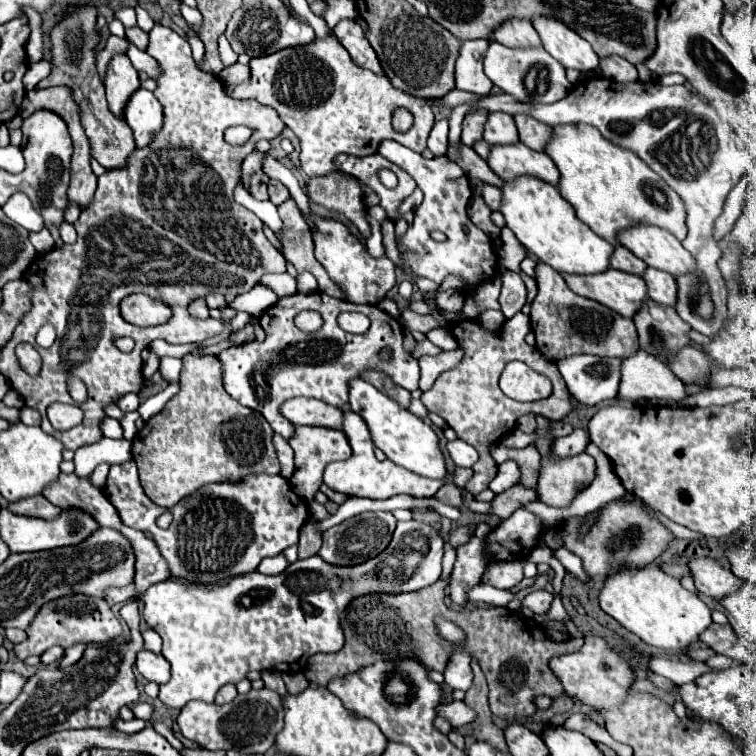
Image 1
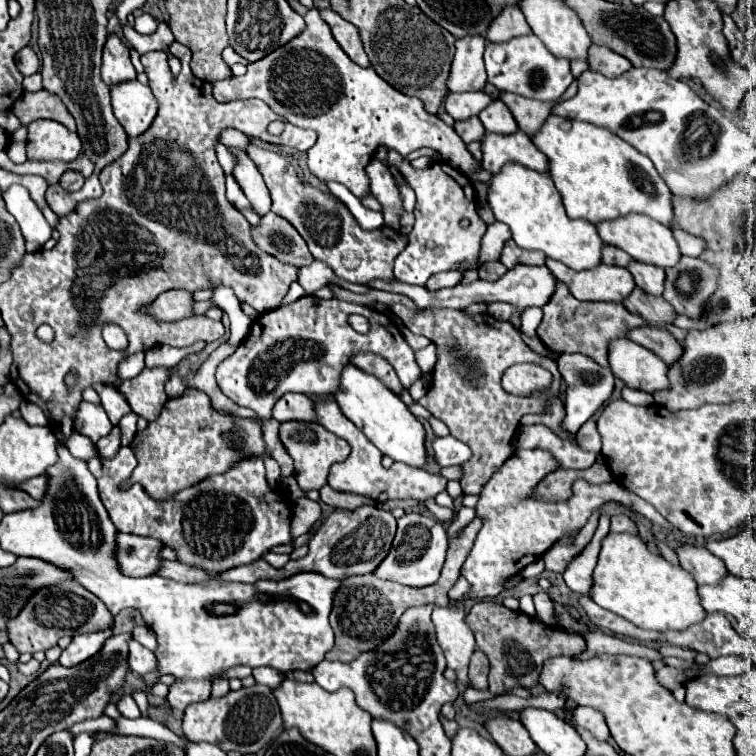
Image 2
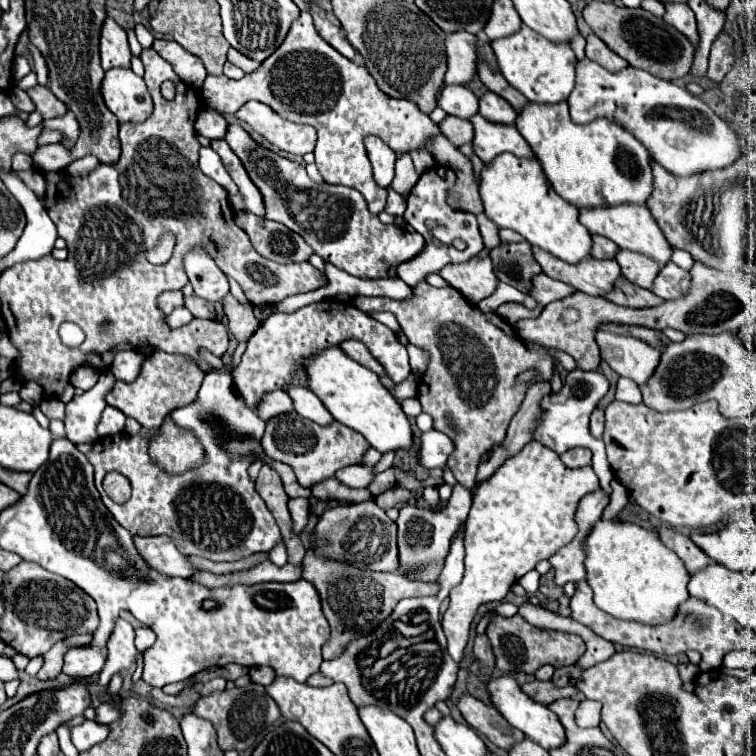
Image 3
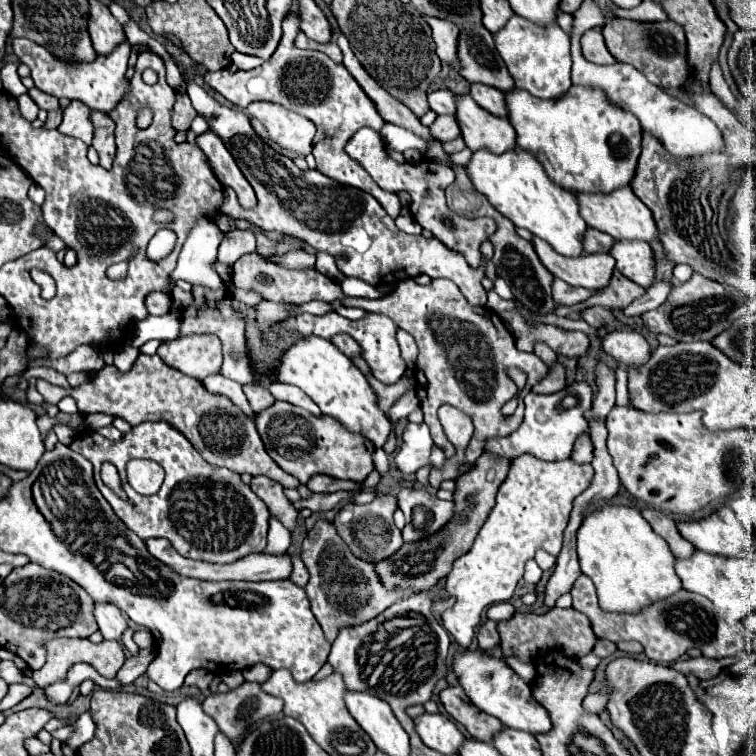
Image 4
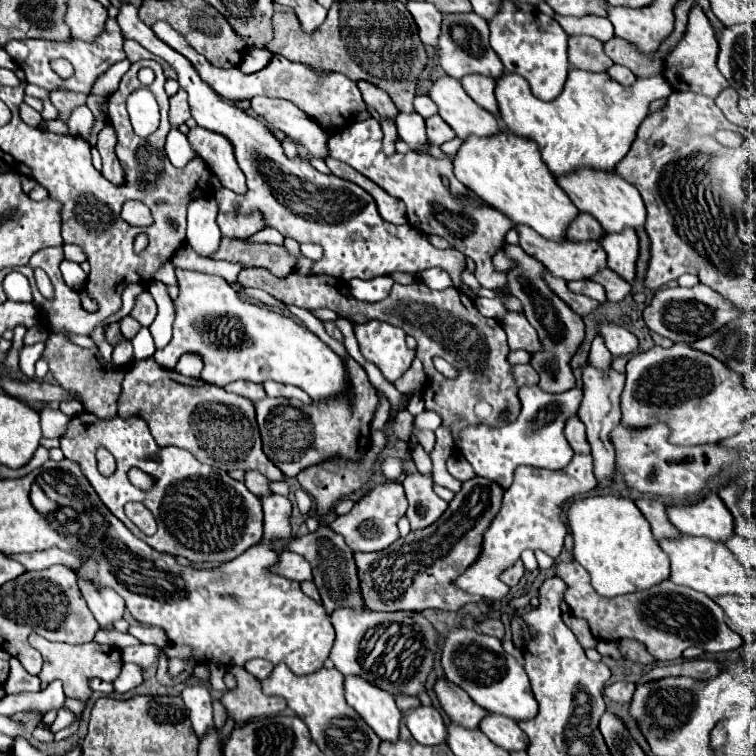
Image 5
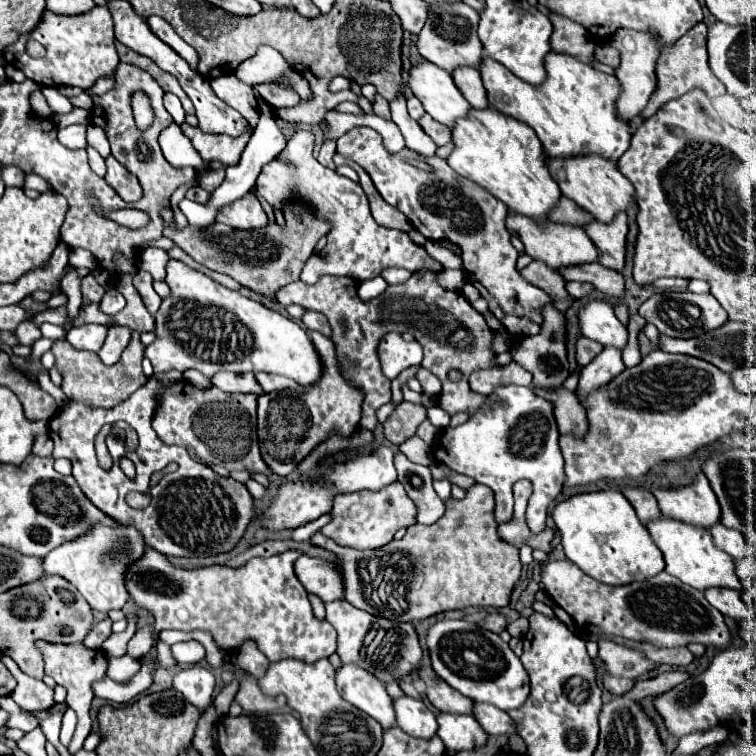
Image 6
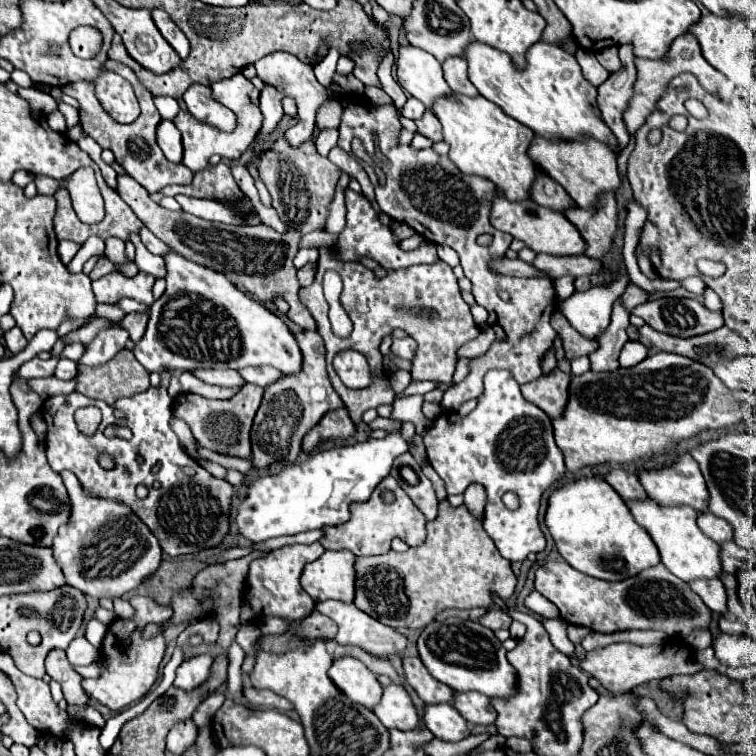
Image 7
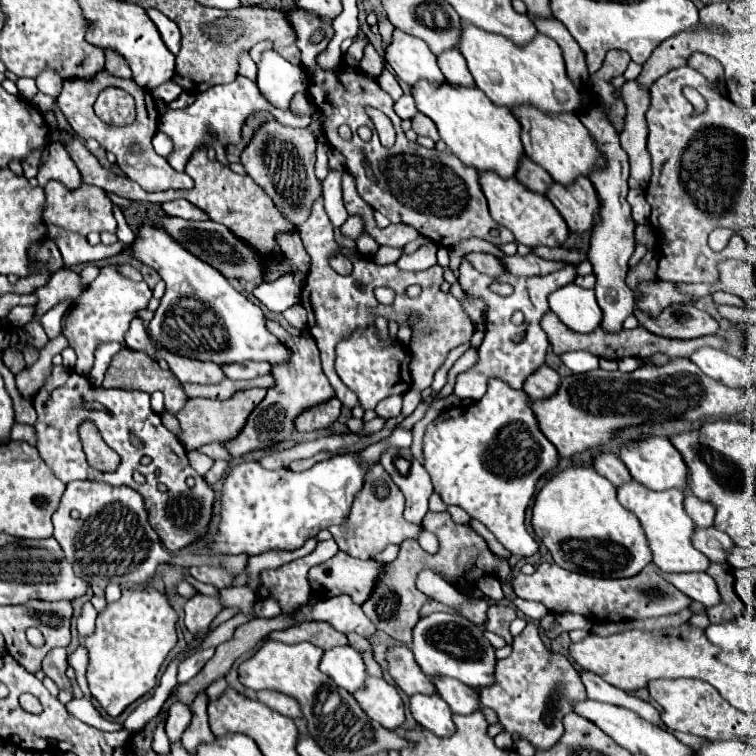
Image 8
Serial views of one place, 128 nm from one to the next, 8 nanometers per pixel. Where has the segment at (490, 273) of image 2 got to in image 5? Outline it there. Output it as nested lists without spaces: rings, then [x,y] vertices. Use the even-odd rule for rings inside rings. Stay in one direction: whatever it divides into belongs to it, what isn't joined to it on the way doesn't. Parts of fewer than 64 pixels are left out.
[[[124,4],[120,8],[118,24],[124,38],[140,42],[146,50],[160,56],[176,70],[180,86],[188,92],[192,118],[198,122],[198,126],[218,132],[232,142],[234,156],[248,182],[248,192],[236,194],[228,188],[216,190],[214,196],[220,204],[220,212],[252,212],[252,208],[256,208],[262,212],[268,228],[276,228],[280,234],[290,236],[296,242],[320,244],[324,248],[324,256],[320,262],[314,262],[312,274],[328,274],[348,282],[352,278],[370,280],[376,276],[390,276],[394,272],[420,274],[428,268],[440,268],[450,274],[454,288],[462,292],[470,290],[470,286],[462,282],[462,272],[466,268],[466,256],[462,252],[456,248],[434,248],[428,242],[428,236],[410,224],[388,224],[378,214],[374,198],[360,186],[332,174],[320,174],[310,166],[308,160],[288,160],[280,142],[276,142],[270,130],[260,120],[244,114],[216,96],[216,92],[198,76],[190,60],[156,38],[152,28],[138,18],[138,10],[132,4]],[[350,234],[358,234],[354,242],[346,242]]]

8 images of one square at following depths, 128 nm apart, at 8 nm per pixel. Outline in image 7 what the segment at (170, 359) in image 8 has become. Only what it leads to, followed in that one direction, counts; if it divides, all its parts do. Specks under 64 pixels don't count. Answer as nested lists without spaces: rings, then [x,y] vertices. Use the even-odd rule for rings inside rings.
[[[194,370],[194,376],[198,376],[200,380],[208,382],[208,384],[216,384],[216,386],[226,386],[226,388],[242,388],[246,382],[244,378],[236,372],[236,370]]]

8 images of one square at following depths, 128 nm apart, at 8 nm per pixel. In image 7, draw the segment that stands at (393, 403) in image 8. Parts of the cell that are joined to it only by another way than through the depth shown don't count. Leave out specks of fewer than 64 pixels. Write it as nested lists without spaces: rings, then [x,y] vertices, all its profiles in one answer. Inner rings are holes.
[[[410,382],[410,386],[406,388],[404,396],[410,396],[410,394],[426,394],[430,390],[434,390],[436,384],[434,382]]]

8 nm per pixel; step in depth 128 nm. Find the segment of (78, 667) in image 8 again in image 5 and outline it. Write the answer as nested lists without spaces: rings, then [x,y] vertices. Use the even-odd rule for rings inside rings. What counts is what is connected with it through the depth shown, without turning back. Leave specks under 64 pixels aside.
[[[110,628],[110,630],[98,630],[96,636],[94,636],[94,640],[100,642],[100,644],[112,644],[112,646],[116,646],[116,648],[142,644],[142,642],[140,642],[138,638],[134,638],[132,634],[120,634],[120,632],[116,632],[114,628]]]

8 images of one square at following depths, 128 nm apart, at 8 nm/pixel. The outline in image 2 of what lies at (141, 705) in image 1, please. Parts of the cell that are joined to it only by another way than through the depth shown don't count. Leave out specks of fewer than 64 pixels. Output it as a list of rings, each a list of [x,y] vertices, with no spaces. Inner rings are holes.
[[[122,696],[118,700],[118,710],[122,712],[122,716],[126,718],[138,718],[140,716],[140,708],[138,704],[132,700],[132,696]]]

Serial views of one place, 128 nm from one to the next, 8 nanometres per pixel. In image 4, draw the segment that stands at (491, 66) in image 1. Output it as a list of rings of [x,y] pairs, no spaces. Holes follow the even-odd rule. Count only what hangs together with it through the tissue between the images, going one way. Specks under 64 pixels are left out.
[[[514,14],[512,20],[508,20],[508,24],[494,36],[494,42],[498,54],[508,66],[510,76],[516,82],[516,88],[526,90],[536,98],[560,98],[572,86],[570,38],[558,24],[538,26]]]

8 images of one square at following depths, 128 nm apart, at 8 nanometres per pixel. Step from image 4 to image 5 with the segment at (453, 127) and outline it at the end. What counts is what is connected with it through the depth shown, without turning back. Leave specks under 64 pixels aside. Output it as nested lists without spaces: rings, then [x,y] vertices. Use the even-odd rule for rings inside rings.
[[[432,116],[426,120],[426,134],[428,134],[428,140],[438,146],[456,136],[452,132],[452,128],[448,128],[448,124],[444,124],[444,120],[440,120],[440,116]]]

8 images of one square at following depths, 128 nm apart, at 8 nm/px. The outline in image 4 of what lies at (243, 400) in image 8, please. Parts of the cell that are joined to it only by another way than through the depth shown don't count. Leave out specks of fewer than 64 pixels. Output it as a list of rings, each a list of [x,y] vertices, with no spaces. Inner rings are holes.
[[[140,354],[132,370],[126,374],[118,372],[116,366],[106,364],[92,382],[82,384],[78,388],[64,390],[46,380],[38,380],[36,386],[38,392],[44,396],[44,400],[50,404],[58,404],[60,398],[70,394],[76,400],[82,414],[104,412],[104,414],[120,416],[132,426],[148,420],[152,422],[166,420],[172,426],[176,426],[196,446],[202,458],[214,466],[226,466],[228,470],[234,470],[238,474],[242,472],[248,472],[252,476],[264,474],[280,482],[284,488],[298,490],[300,486],[300,482],[294,476],[288,476],[288,472],[272,464],[272,458],[266,454],[266,448],[256,432],[252,418],[248,418],[242,410],[238,414],[238,408],[228,398],[208,394],[200,380],[186,376],[176,368],[170,368],[168,364],[162,362],[158,354],[154,356]]]

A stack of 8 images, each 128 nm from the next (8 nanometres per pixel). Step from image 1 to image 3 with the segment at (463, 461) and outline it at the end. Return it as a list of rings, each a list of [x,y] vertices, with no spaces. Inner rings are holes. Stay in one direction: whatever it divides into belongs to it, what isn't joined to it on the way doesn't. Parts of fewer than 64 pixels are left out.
[[[430,430],[422,434],[420,460],[426,468],[444,468],[452,452],[454,452],[454,444],[446,434],[438,430]]]

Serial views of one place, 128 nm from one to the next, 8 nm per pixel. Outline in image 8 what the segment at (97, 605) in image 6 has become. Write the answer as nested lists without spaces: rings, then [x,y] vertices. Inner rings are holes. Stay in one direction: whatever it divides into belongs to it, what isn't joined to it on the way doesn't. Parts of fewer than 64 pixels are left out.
[[[90,480],[68,482],[62,502],[56,514],[52,516],[52,522],[54,522],[54,538],[62,546],[64,556],[68,558],[76,574],[90,586],[96,584],[100,588],[106,588],[110,582],[116,582],[120,586],[144,586],[156,576],[156,568],[160,564],[164,562],[178,564],[178,560],[182,560],[182,554],[170,554],[168,550],[162,548],[158,534],[148,524],[142,496],[128,486],[110,486],[104,482],[90,482]]]

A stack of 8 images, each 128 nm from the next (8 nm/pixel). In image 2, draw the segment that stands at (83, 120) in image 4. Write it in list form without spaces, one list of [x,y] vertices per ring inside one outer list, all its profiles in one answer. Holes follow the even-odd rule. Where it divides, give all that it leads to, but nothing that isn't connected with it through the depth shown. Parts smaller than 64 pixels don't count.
[[[34,120],[28,124],[28,160],[76,160],[80,138],[54,120]]]

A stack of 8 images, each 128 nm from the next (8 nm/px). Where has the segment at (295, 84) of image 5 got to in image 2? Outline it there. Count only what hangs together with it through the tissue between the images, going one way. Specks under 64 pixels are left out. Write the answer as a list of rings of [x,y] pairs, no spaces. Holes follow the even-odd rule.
[[[318,8],[308,10],[304,20],[306,30],[300,36],[276,48],[266,58],[248,64],[244,76],[212,82],[214,98],[218,102],[260,98],[290,124],[314,130],[318,140],[306,152],[308,170],[320,182],[334,180],[344,184],[358,198],[370,190],[364,166],[372,160],[378,146],[394,148],[402,156],[428,146],[438,150],[444,162],[466,176],[482,170],[482,164],[468,152],[454,128],[446,126],[438,114],[426,112],[420,100],[392,88],[374,68],[352,64],[352,60],[344,56],[340,44],[336,44],[328,24],[320,18]]]

